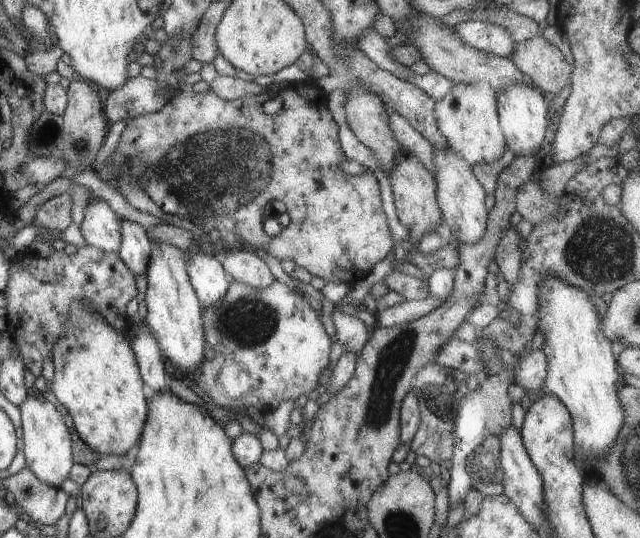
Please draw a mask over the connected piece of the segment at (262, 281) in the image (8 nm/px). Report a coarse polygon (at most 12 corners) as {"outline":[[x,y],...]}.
{"outline":[[235,251],[222,260],[235,282],[263,290],[276,281],[253,252]]}

